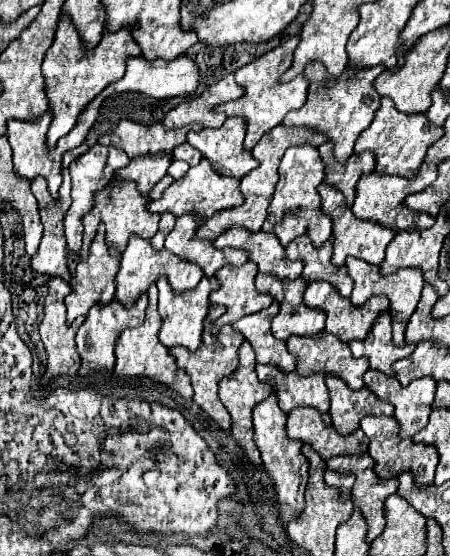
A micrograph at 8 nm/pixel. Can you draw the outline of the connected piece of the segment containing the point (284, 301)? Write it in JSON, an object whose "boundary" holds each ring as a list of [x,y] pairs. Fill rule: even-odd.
{"boundary":[[[272,273],[256,275],[256,287],[280,303],[280,313],[272,319],[274,337],[288,339],[290,335],[318,335],[324,331],[324,311],[308,309],[302,301],[306,285],[302,277],[296,281],[280,281]]]}

